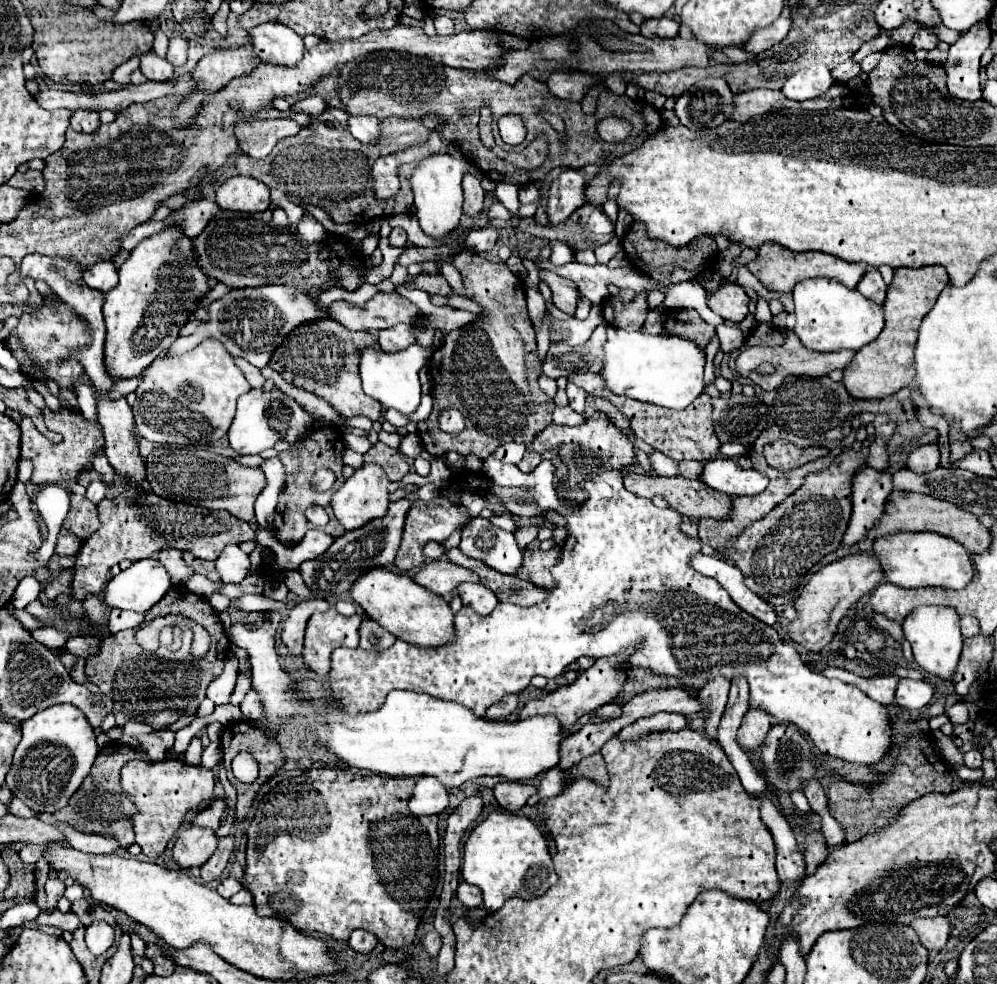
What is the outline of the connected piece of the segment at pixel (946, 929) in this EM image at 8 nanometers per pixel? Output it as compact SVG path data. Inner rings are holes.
M927 917L927 919L913 919L911 927L919 933L923 945L933 951L933 949L943 949L947 939L949 939L949 933L951 933L951 927L949 927L949 919L947 917Z

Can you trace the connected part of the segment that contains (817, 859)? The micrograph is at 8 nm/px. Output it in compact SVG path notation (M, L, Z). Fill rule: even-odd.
M809 833L805 837L805 845L807 845L807 851L805 851L805 861L807 861L807 873L813 873L819 863L825 861L827 857L827 847L823 843L823 837L819 833Z

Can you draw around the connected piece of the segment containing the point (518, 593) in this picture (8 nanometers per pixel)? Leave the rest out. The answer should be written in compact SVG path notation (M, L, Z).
M457 547L449 549L445 553L453 563L475 571L481 577L481 583L487 585L487 589L491 589L499 601L509 601L519 607L533 607L533 605L541 603L543 599L547 599L547 595L549 595L547 589L537 587L531 581L523 581L517 575L503 575L503 573L487 567L483 561L463 555Z

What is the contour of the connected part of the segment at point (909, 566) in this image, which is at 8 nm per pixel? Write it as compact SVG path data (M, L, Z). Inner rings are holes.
M891 533L875 539L873 551L881 563L887 581L899 587L963 589L973 577L973 565L963 545L939 533Z

